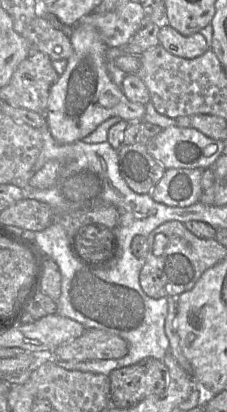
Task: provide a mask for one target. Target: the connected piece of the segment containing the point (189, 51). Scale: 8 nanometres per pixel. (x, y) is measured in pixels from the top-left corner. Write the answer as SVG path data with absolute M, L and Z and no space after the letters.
M170 25L160 28L158 39L159 45L169 53L185 59L197 58L209 50L206 38L200 32L184 36Z

